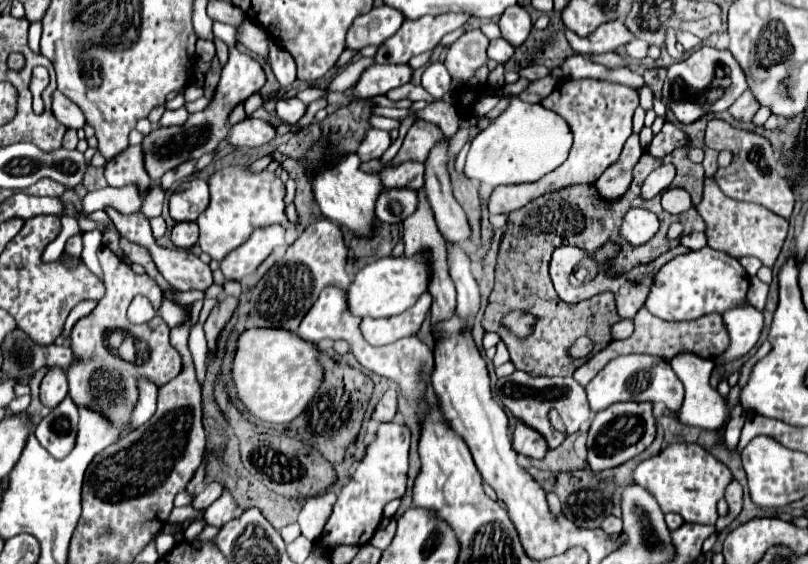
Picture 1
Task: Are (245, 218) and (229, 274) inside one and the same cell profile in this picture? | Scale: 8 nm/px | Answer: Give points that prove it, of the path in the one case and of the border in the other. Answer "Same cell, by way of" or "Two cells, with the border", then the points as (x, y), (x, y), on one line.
Two cells, with the border (221, 262), (230, 252), (236, 251), (236, 248), (247, 243), (248, 238), (250, 238), (256, 228), (272, 224), (284, 226)

